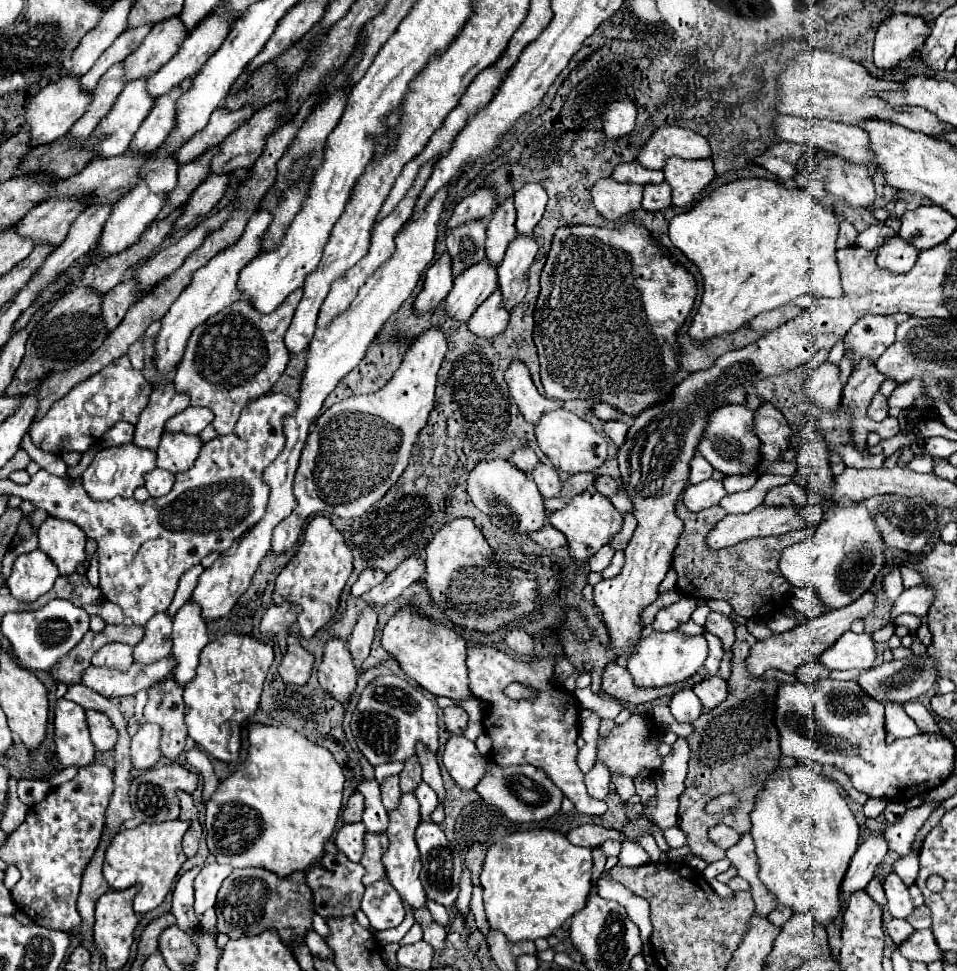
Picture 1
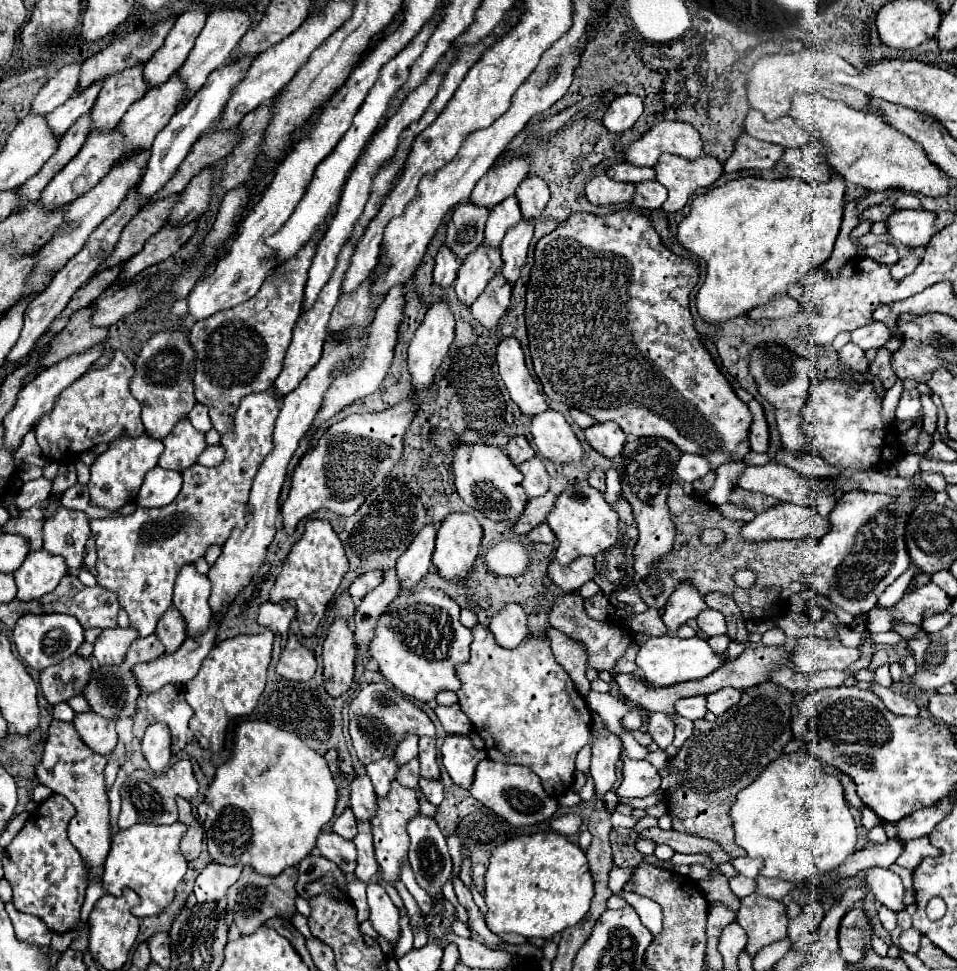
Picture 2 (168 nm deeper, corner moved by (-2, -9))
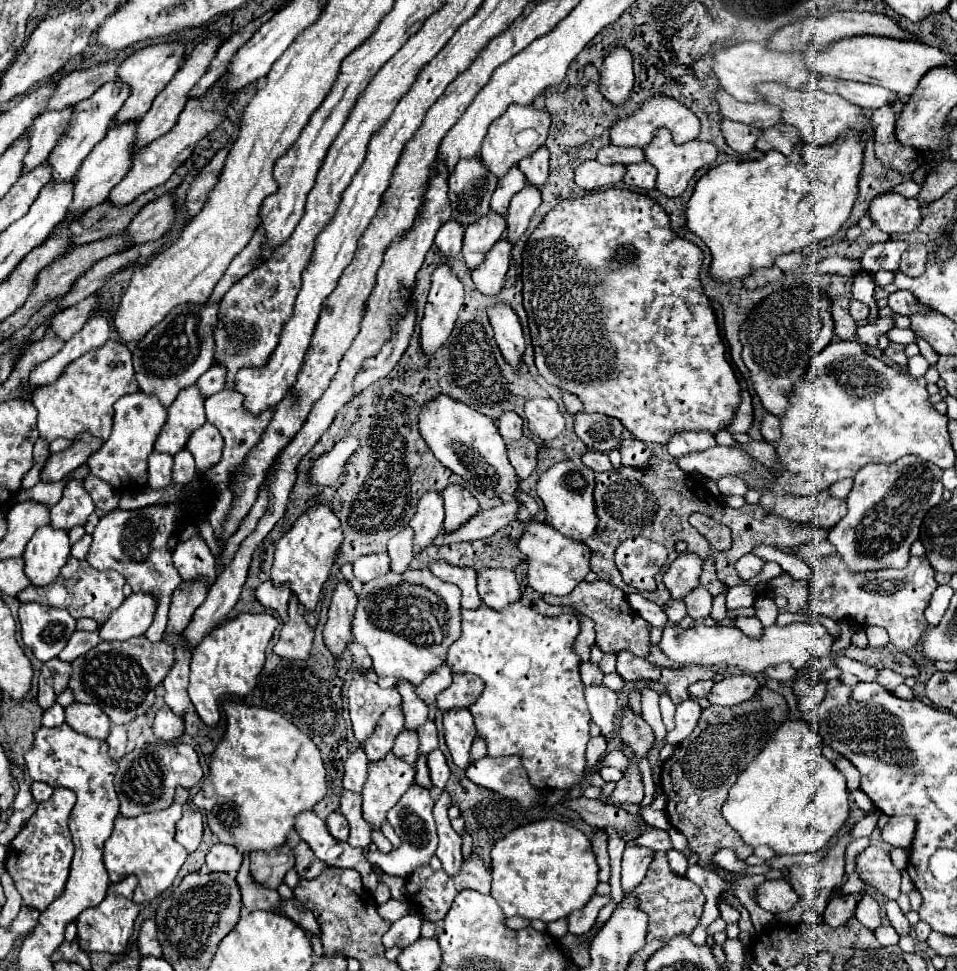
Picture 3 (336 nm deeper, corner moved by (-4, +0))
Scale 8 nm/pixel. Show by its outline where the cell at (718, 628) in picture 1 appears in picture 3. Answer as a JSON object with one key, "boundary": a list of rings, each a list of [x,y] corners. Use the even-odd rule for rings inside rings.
{"boundary":[[[697,586],[695,590],[691,590],[691,592],[685,596],[687,614],[689,614],[693,620],[709,618],[709,614],[711,614],[711,602],[713,602],[713,596],[711,596],[703,586]]]}

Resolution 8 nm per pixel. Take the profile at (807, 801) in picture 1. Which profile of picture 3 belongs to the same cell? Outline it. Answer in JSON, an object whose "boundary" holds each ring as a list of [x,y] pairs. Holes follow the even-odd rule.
{"boundary":[[[787,720],[787,722],[783,722],[783,724],[777,728],[777,732],[773,734],[773,738],[761,748],[761,752],[757,754],[757,758],[739,774],[737,784],[729,790],[729,796],[727,796],[725,804],[723,804],[723,816],[725,816],[725,820],[729,822],[729,826],[735,828],[749,846],[761,846],[761,844],[765,844],[765,846],[771,846],[779,856],[781,856],[781,854],[797,854],[797,852],[815,852],[815,850],[821,850],[821,848],[843,828],[845,820],[849,818],[849,800],[847,800],[845,778],[843,778],[843,774],[823,756],[823,742],[821,742],[819,734],[817,734],[807,722]]]}

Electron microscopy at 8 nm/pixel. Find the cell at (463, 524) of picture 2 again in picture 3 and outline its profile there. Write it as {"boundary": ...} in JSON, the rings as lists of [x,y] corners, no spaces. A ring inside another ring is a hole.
{"boundary":[[[449,484],[443,492],[445,502],[445,530],[451,532],[467,522],[479,510],[479,502],[471,496],[471,492],[461,484]]]}

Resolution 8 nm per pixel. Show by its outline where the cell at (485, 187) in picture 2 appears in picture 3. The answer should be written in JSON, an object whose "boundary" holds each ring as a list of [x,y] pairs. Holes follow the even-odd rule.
{"boundary":[[[533,104],[509,106],[509,110],[505,110],[505,114],[501,114],[501,118],[497,118],[489,126],[489,132],[487,132],[483,148],[481,148],[481,160],[485,162],[485,166],[489,170],[493,170],[493,174],[503,178],[511,166],[519,164],[521,158],[533,154],[533,150],[537,150],[545,144],[549,124],[551,124],[551,118],[549,118],[547,110],[539,110]]]}

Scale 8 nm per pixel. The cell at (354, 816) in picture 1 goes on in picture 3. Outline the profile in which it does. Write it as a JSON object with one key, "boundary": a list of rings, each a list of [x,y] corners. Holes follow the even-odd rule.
{"boundary":[[[333,812],[333,814],[325,820],[325,824],[327,824],[327,830],[329,830],[329,834],[331,834],[333,838],[337,838],[337,840],[341,840],[341,842],[347,842],[347,838],[349,838],[349,826],[347,826],[345,818],[341,818],[341,812]]]}

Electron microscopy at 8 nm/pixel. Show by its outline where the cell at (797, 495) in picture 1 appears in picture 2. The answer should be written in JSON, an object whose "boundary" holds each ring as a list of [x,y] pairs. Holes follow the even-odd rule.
{"boundary":[[[737,487],[729,499],[729,503],[741,503],[741,505],[747,505],[751,507],[753,511],[761,513],[765,509],[771,509],[775,505],[779,505],[781,501],[771,497],[771,495],[763,495],[763,493],[753,493],[753,491],[743,491],[741,487]]]}

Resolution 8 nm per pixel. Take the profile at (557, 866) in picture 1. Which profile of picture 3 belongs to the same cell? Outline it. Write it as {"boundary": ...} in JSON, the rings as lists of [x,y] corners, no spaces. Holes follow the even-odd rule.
{"boundary":[[[551,818],[519,826],[497,840],[491,858],[491,896],[507,918],[523,916],[529,920],[539,918],[543,922],[567,918],[573,910],[583,908],[591,900],[599,884],[599,866],[589,838],[567,822]]]}

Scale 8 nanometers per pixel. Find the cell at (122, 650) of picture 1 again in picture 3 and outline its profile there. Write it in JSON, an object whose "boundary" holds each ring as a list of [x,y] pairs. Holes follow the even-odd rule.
{"boundary":[[[131,594],[101,626],[101,640],[129,640],[143,636],[153,622],[157,598],[153,594]]]}

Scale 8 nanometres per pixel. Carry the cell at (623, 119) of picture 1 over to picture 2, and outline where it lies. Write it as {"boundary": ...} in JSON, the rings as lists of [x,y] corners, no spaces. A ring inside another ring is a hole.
{"boundary":[[[627,93],[627,95],[617,97],[609,105],[609,109],[603,117],[603,125],[611,133],[623,133],[623,131],[629,131],[635,125],[635,121],[641,117],[641,113],[643,113],[641,99],[637,95]]]}

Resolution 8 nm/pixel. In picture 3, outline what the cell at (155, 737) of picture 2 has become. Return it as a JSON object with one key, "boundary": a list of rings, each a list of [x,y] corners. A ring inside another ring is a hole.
{"boundary":[[[163,706],[157,710],[153,732],[163,740],[163,742],[173,742],[185,732],[183,716],[177,716],[169,706]]]}

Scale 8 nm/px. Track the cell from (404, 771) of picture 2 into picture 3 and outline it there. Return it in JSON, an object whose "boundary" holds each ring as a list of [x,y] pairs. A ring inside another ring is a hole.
{"boundary":[[[403,728],[401,734],[397,736],[395,744],[393,744],[393,754],[413,766],[417,756],[419,756],[419,738],[417,738],[417,732]]]}

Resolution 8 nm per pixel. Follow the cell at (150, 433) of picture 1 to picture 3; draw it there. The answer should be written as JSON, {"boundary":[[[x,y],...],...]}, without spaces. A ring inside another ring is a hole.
{"boundary":[[[219,302],[213,304],[181,304],[171,310],[171,314],[153,330],[149,330],[147,338],[139,342],[133,352],[135,378],[139,388],[149,394],[157,394],[161,404],[169,408],[177,394],[199,380],[213,364],[215,340],[213,326],[217,326]]]}

